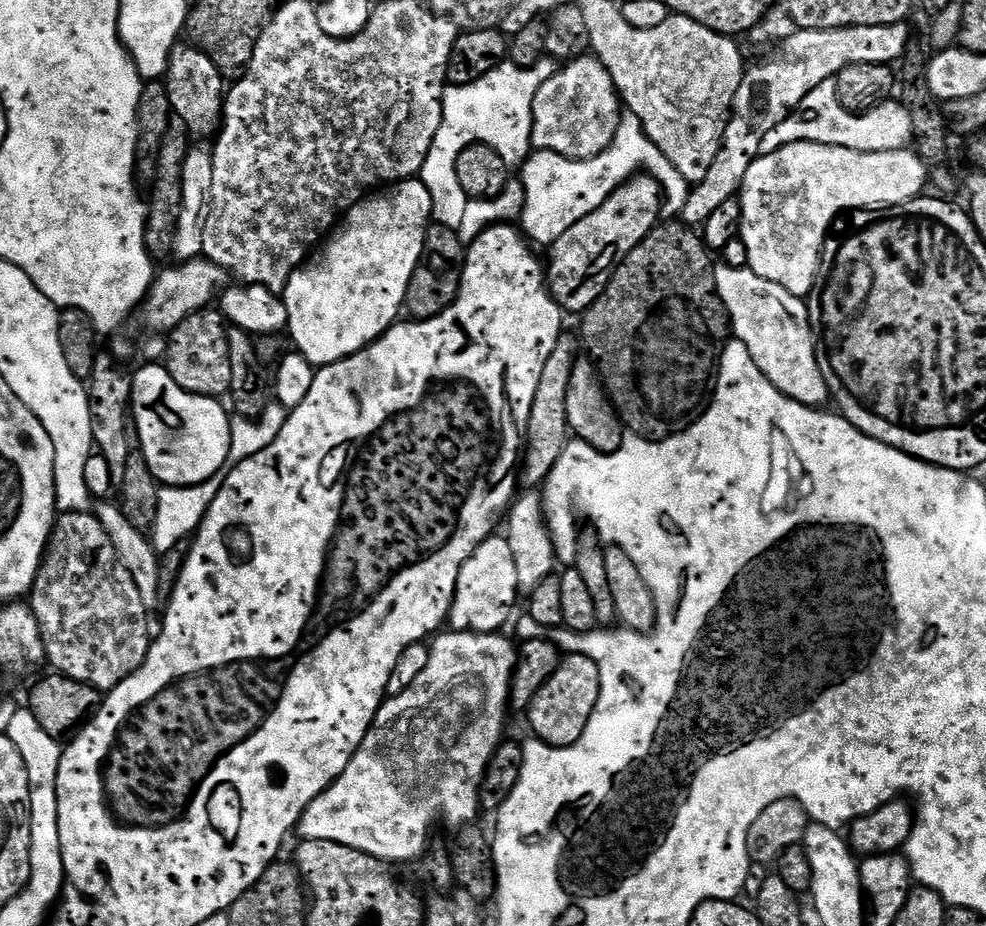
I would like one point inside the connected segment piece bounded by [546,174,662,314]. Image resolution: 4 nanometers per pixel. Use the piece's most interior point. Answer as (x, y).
(583, 260)

